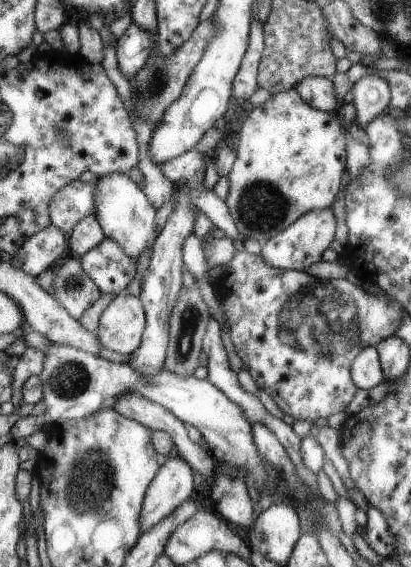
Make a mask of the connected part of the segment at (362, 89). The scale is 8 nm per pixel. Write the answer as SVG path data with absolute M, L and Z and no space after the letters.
M376 74L363 75L352 86L348 99L356 108L355 123L364 129L383 113L384 109L390 105L391 99L391 89L385 79Z

